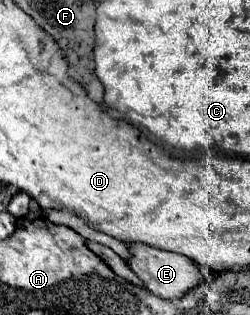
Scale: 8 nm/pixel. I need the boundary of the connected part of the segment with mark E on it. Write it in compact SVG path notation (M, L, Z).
M131 243L129 251L133 253L133 259L127 265L139 275L139 279L145 283L145 287L161 299L181 299L191 289L199 287L205 279L205 275L197 267L197 263L193 263L191 259L185 259L185 255L177 255L177 253L171 253L171 251L161 251L161 249L143 245L143 243Z

